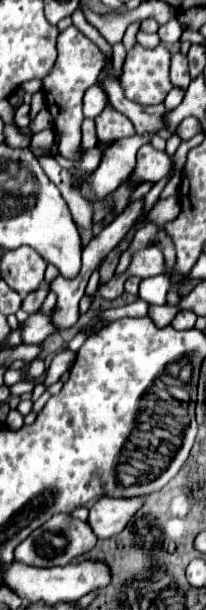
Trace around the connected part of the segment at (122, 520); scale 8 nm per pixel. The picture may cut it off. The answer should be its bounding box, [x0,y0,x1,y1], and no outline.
[88,497,142,539]

